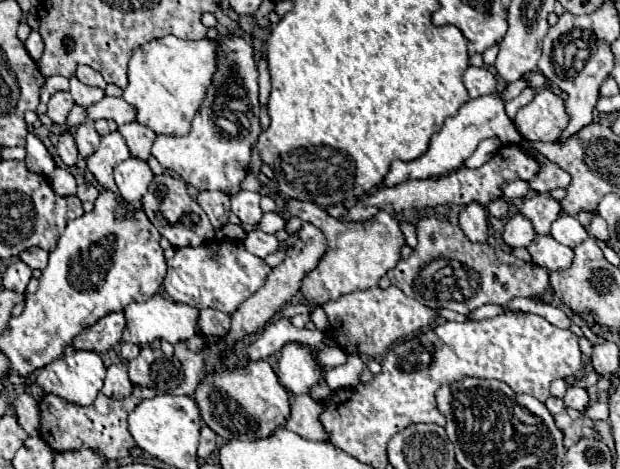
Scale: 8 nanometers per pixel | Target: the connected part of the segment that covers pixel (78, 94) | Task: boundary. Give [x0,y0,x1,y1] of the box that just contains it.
[68,75,104,107]

